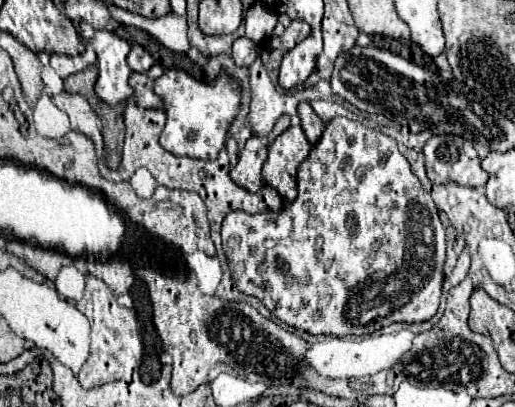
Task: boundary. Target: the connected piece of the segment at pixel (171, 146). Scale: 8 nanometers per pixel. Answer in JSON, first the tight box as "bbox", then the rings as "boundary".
{"bbox":[155,69,241,159],"boundary":[[[167,69],[155,81],[155,93],[163,97],[167,123],[159,137],[165,151],[193,159],[217,159],[229,137],[229,127],[241,105],[239,79],[231,77],[225,69],[219,71],[215,83],[201,83],[181,69]]]}

